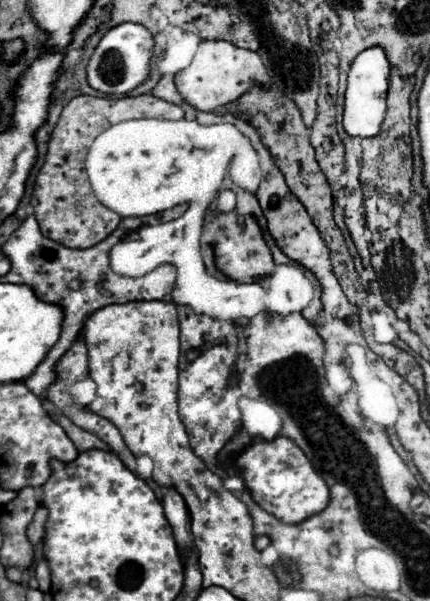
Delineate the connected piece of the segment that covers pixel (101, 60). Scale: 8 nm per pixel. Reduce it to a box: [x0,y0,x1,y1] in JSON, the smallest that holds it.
[87,22,153,94]

